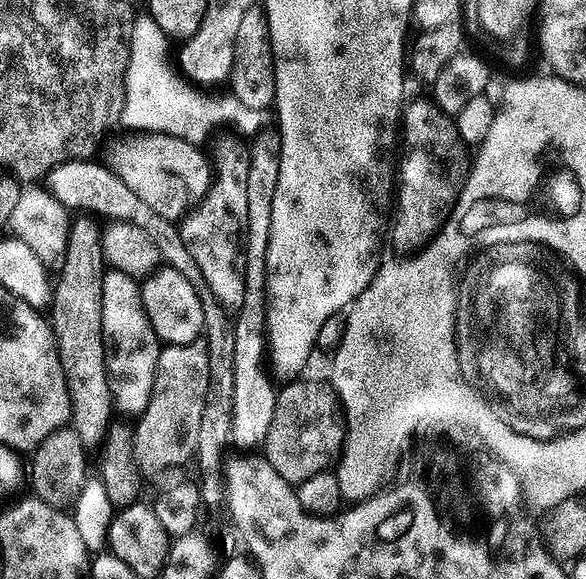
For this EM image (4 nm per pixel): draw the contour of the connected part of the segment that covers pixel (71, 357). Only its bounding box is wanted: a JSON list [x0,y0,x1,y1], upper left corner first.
[50,215,114,447]

